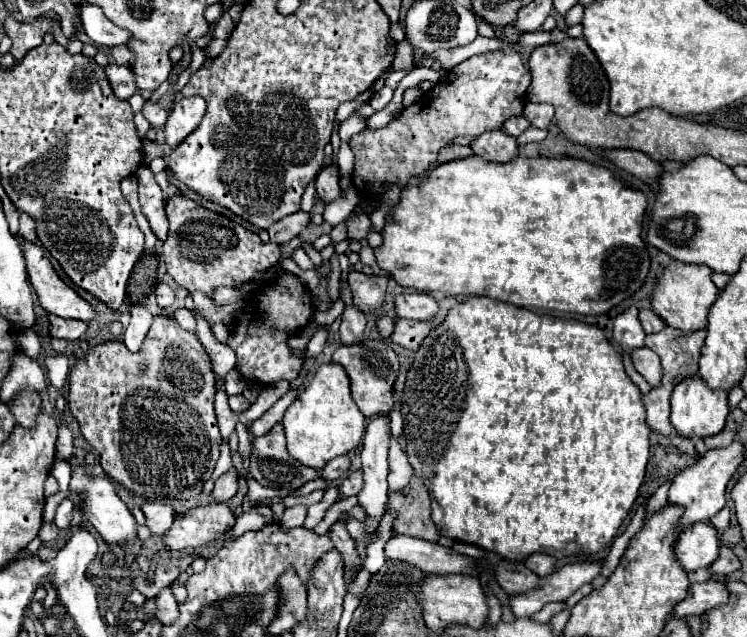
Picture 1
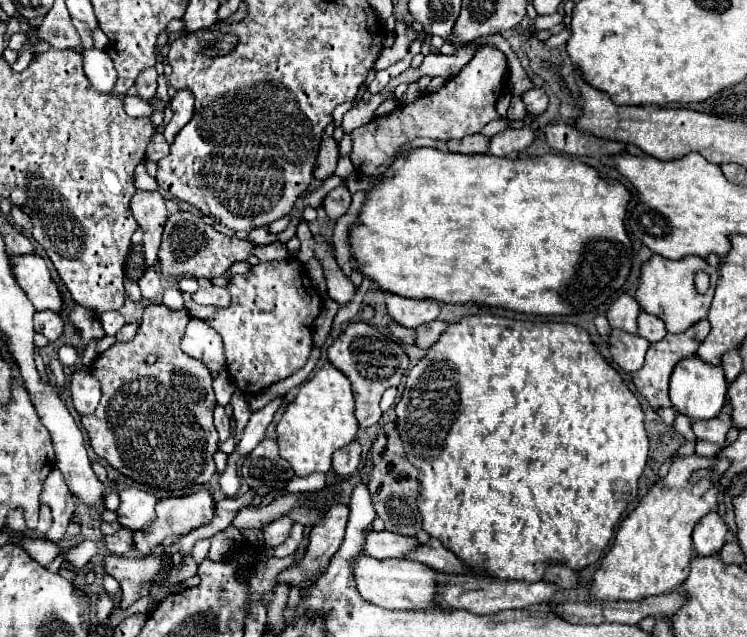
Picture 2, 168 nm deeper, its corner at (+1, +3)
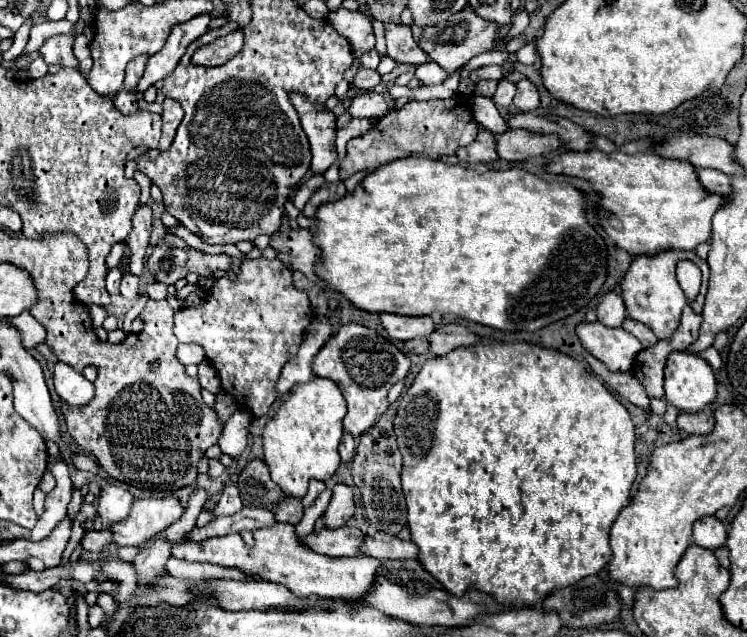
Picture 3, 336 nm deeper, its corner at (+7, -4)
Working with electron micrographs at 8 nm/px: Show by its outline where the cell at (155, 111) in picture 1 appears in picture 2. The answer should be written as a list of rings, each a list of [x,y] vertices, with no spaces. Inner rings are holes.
[[[147,68],[139,74],[135,88],[137,88],[137,96],[141,96],[145,102],[151,102],[155,98],[155,90],[157,90],[157,70],[155,68]]]

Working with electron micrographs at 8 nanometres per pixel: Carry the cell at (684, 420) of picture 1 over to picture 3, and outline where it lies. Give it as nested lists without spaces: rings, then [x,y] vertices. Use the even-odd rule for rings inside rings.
[[[675,351],[665,363],[665,399],[679,411],[697,413],[717,395],[709,363],[689,351]]]

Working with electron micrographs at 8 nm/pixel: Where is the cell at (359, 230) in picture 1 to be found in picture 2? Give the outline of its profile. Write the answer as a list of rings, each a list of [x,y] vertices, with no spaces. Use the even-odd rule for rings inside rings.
[[[343,184],[337,186],[335,190],[331,190],[323,200],[323,208],[325,208],[327,216],[333,220],[341,218],[349,210],[349,206],[351,206],[351,192]]]

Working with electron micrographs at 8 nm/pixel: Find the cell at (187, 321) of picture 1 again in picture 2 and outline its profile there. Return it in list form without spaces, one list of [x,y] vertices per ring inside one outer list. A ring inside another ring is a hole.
[[[167,286],[165,292],[163,292],[163,304],[171,310],[181,310],[183,308],[183,294],[179,288],[173,288],[173,286]]]

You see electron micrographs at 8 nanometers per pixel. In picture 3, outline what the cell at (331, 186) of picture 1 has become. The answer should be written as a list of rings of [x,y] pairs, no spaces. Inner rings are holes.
[[[291,93],[291,101],[295,111],[299,113],[299,119],[303,123],[303,131],[309,137],[311,143],[311,171],[313,173],[325,173],[329,165],[337,159],[335,151],[335,113],[327,107],[315,107],[303,99],[299,93]]]

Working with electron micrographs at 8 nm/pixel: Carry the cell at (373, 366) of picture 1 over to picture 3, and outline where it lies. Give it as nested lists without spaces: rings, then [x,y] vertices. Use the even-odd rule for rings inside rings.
[[[357,323],[343,325],[337,335],[333,335],[311,361],[313,373],[317,377],[331,379],[343,393],[347,401],[347,417],[343,419],[343,427],[355,439],[361,437],[375,423],[375,419],[379,419],[387,411],[387,393],[393,383],[405,379],[409,365],[409,357],[399,351],[391,341],[387,341],[377,331]]]

